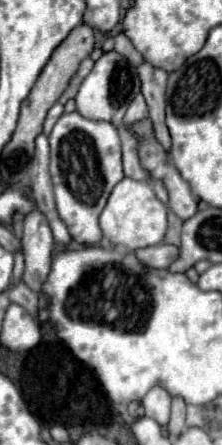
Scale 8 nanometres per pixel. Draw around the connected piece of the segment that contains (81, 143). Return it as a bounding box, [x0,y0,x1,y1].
[51,112,123,246]

